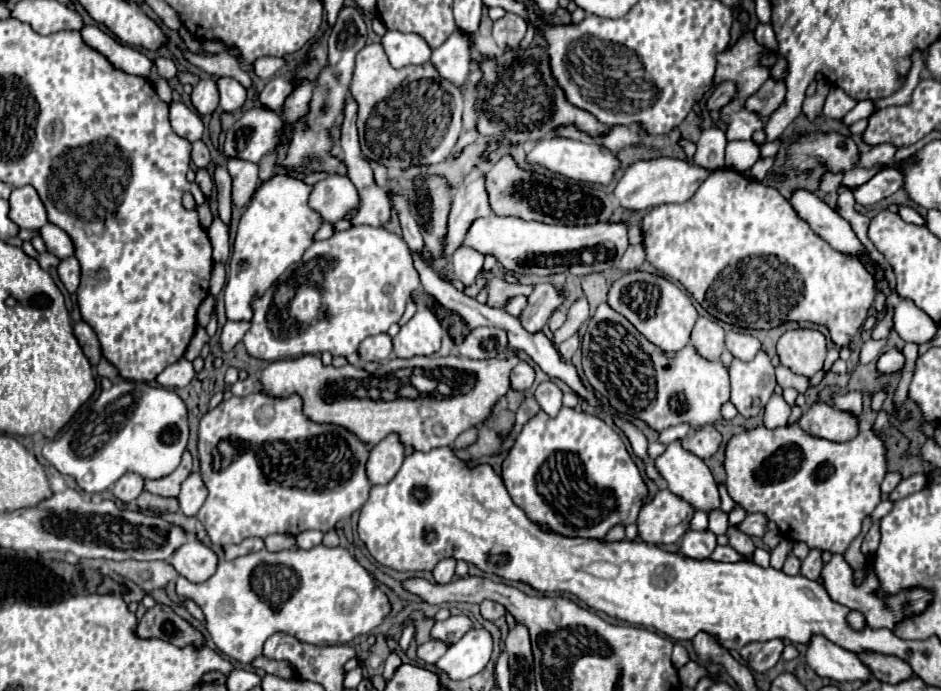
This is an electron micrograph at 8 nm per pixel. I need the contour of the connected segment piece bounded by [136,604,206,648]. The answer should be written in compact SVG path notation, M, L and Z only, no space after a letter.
M156 604L154 608L146 610L144 618L138 622L136 628L138 638L162 638L178 648L196 646L204 648L204 636L202 632L188 620L180 618L170 606Z

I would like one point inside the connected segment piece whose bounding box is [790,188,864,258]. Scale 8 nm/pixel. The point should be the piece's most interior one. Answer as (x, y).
(825, 221)

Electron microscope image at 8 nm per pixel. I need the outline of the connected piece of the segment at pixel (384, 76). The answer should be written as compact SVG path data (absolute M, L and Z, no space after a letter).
M380 42L368 44L358 52L350 92L358 102L358 134L360 148L366 158L384 164L392 172L398 172L412 164L428 166L442 162L454 150L462 128L462 92L458 86L442 78L432 62L420 66L404 66L396 70L390 66Z

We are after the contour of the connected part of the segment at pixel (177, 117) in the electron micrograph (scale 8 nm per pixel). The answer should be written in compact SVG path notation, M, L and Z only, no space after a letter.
M182 102L170 104L170 122L172 128L186 140L196 142L204 134L204 124L198 114L194 114L190 108L186 108Z

